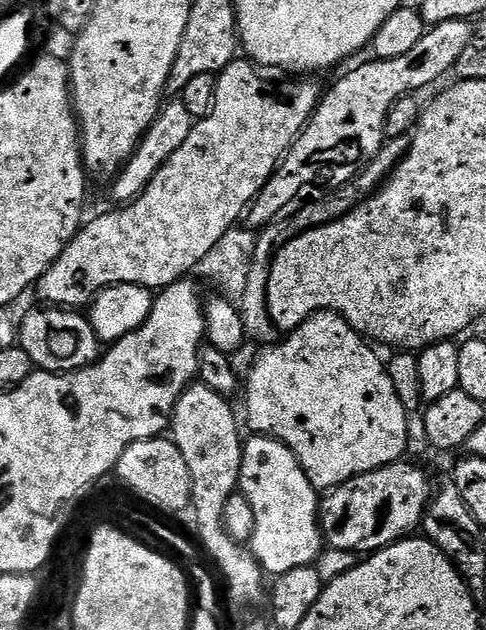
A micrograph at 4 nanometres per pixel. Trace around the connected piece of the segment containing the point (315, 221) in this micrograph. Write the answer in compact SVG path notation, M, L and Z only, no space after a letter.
M359 175L352 183L344 185L343 188L337 188L331 194L321 196L324 197L317 204L301 203L295 209L297 212L293 216L285 215L283 218L277 218L272 223L264 225L262 231L257 235L254 262L250 262L250 278L246 278L246 294L238 301L240 317L244 320L244 331L251 339L253 336L256 340L264 340L271 332L274 332L274 325L268 317L268 270L272 266L272 259L291 240L298 238L303 232L309 232L311 228L321 228L323 224L334 222L361 203L365 199L362 177Z

